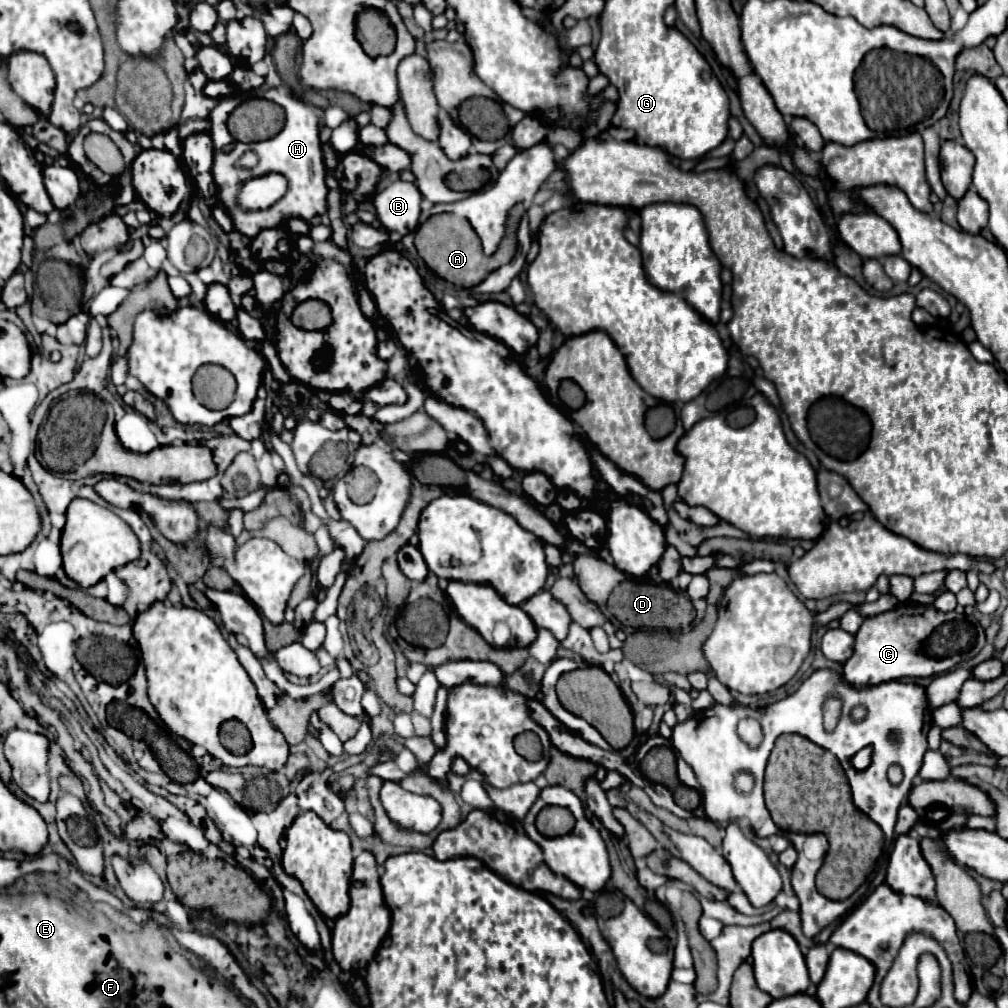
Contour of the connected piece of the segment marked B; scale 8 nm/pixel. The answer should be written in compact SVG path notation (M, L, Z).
M395 180L373 194L373 206L377 218L389 232L399 232L405 236L419 224L421 192L411 182Z

